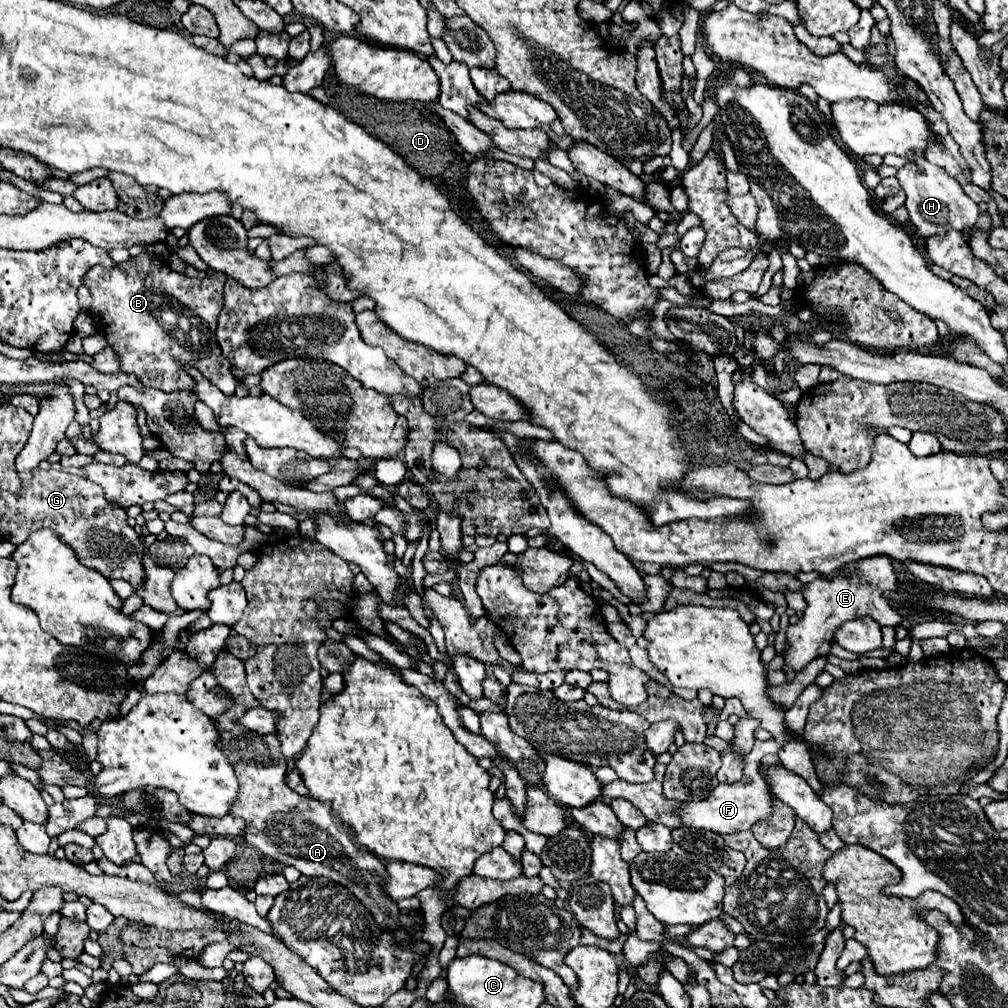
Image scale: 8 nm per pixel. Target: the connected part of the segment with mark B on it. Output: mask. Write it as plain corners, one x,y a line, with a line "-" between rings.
143,252
115,268
91,268
83,284
93,298
91,318
95,328
103,332
109,346
119,356
123,372
135,374
147,388
163,392
191,390
191,376
175,364
175,358
179,358
185,368
195,366
221,392
233,394
237,378
215,340
225,280
227,276
223,276
223,272
209,272
203,280
181,276
171,270
167,262
159,262

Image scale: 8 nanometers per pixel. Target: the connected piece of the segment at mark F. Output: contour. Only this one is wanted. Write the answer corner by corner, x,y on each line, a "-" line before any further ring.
756,740
754,746
745,756
745,778
739,784
719,784
707,800
697,802
681,802
675,814
681,820
681,826
711,830
717,834
735,834
741,830
749,830
759,818
767,818
771,814
771,796
767,792
767,784
759,774
759,763
768,753
777,754
781,746
773,740

